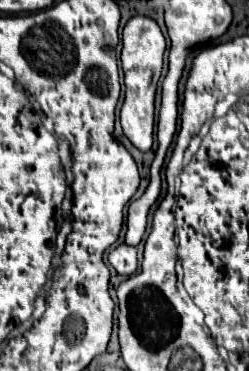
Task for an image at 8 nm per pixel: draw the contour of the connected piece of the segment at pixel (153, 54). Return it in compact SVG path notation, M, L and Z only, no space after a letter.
M132 16L124 30L122 30L122 70L124 70L124 84L126 84L126 98L120 110L120 124L124 136L142 152L150 150L152 146L152 128L154 128L154 96L158 78L164 64L164 50L166 40L162 36L160 26L146 16Z

